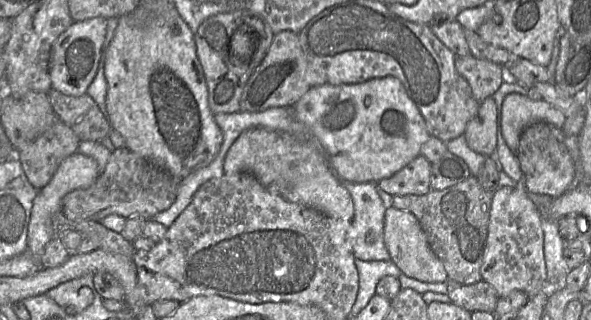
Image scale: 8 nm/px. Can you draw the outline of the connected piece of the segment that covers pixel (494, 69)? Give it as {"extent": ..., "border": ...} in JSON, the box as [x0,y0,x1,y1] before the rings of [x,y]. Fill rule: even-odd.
{"extent":[455,55,516,103],"border":[[[472,55],[456,57],[455,68],[468,82],[479,103],[491,97],[503,82],[516,82],[507,75],[502,65]]]}

